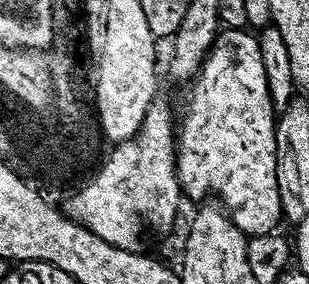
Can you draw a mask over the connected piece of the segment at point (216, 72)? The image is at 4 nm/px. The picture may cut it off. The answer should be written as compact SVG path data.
M246 29L223 30L194 85L186 120L181 120L176 135L183 196L189 200L219 195L221 206L247 237L275 234L283 222L276 181L276 108L268 93L258 35Z

